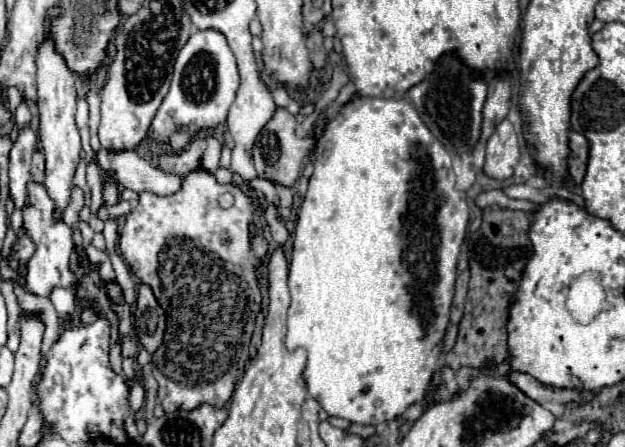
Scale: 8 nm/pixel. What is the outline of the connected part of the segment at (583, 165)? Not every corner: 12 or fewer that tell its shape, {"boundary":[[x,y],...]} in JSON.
{"boundary":[[569,133],[569,177],[579,185],[585,177],[589,141]]}

